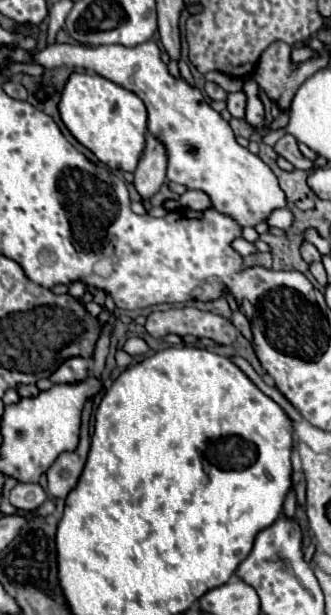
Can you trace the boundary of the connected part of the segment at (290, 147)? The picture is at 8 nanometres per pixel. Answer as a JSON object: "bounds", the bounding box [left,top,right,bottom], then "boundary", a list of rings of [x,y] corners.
{"bounds":[273,135,315,171],"boundary":[[[283,135],[275,147],[273,147],[281,157],[285,157],[289,163],[293,163],[293,167],[297,169],[303,169],[303,171],[313,171],[315,169],[315,163],[307,157],[303,157],[303,153],[299,151],[297,143],[295,143],[295,137],[293,135]]]}

